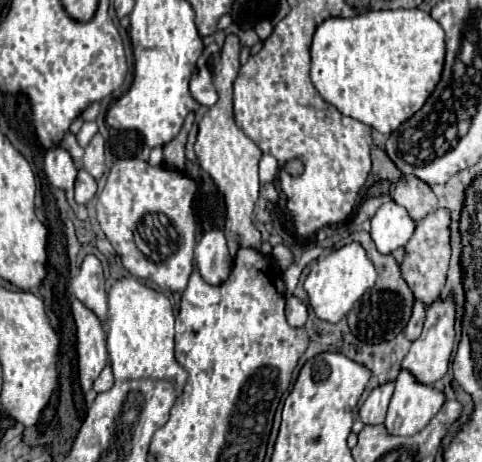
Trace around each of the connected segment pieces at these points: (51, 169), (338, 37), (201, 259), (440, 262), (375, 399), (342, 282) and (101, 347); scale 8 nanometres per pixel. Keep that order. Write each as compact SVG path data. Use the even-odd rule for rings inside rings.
M63 148L49 150L45 154L43 170L45 170L45 176L53 188L59 188L59 190L73 188L75 178L77 178L77 168L75 168L67 150L63 150Z
M377 10L351 18L323 20L311 42L311 82L319 96L341 114L351 116L383 134L391 134L409 120L429 98L439 82L445 58L445 32L423 10Z
M209 230L195 246L195 266L203 280L211 286L223 284L231 274L233 258L229 256L227 240L221 230Z
M437 208L433 214L427 214L417 226L411 236L411 240L405 244L405 262L401 262L401 274L409 288L415 294L415 300L423 302L425 306L431 306L445 284L447 266L449 266L449 212L443 208Z
M387 382L383 386L377 386L369 396L367 400L363 402L363 406L359 408L359 418L363 424L381 424L385 420L385 412L387 412L387 406L389 406L389 400L391 400L391 394L393 394L393 382Z
M351 242L327 256L319 258L311 266L311 272L305 278L303 288L307 292L307 298L309 298L309 304L315 312L315 316L325 322L335 324L341 318L345 318L347 312L353 308L353 304L375 284L375 278L377 278L375 266L367 258L363 246L357 242Z
M73 300L71 312L77 326L77 360L79 360L79 382L83 392L93 388L95 378L107 364L105 328L99 318L85 308L79 300Z

